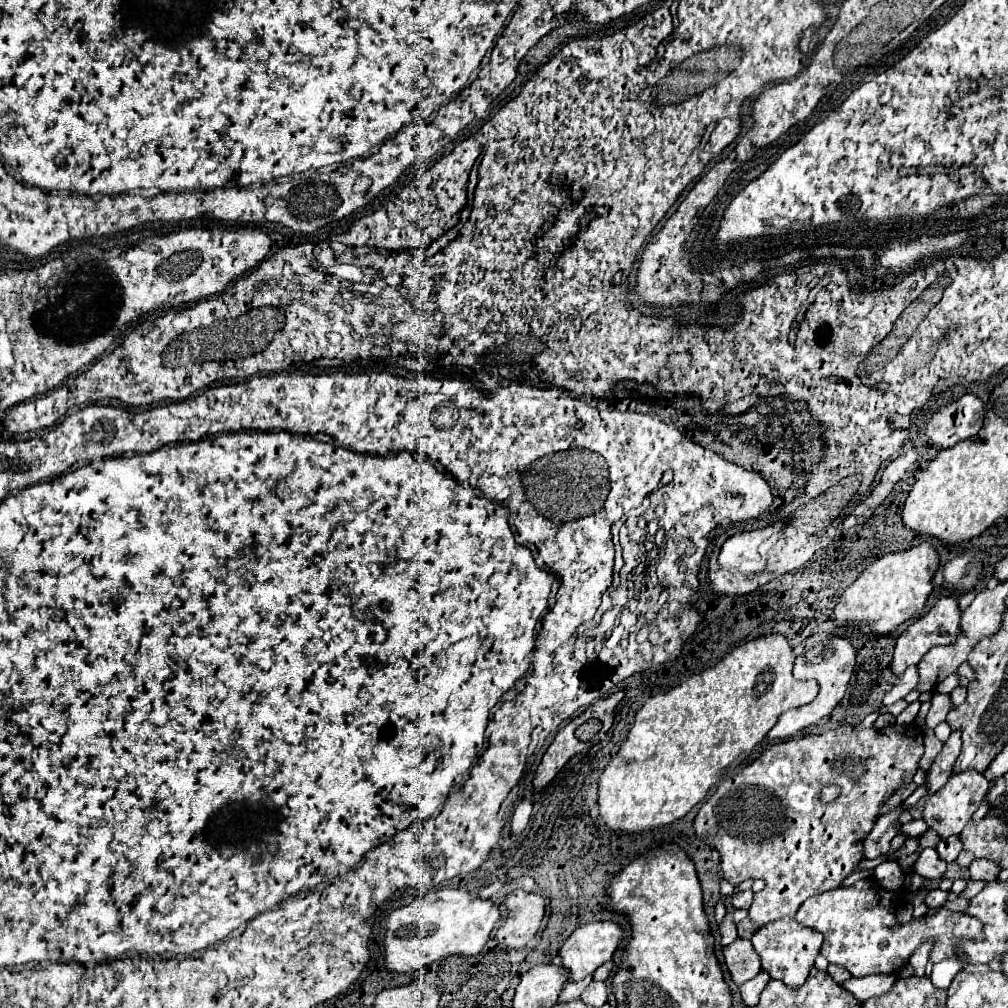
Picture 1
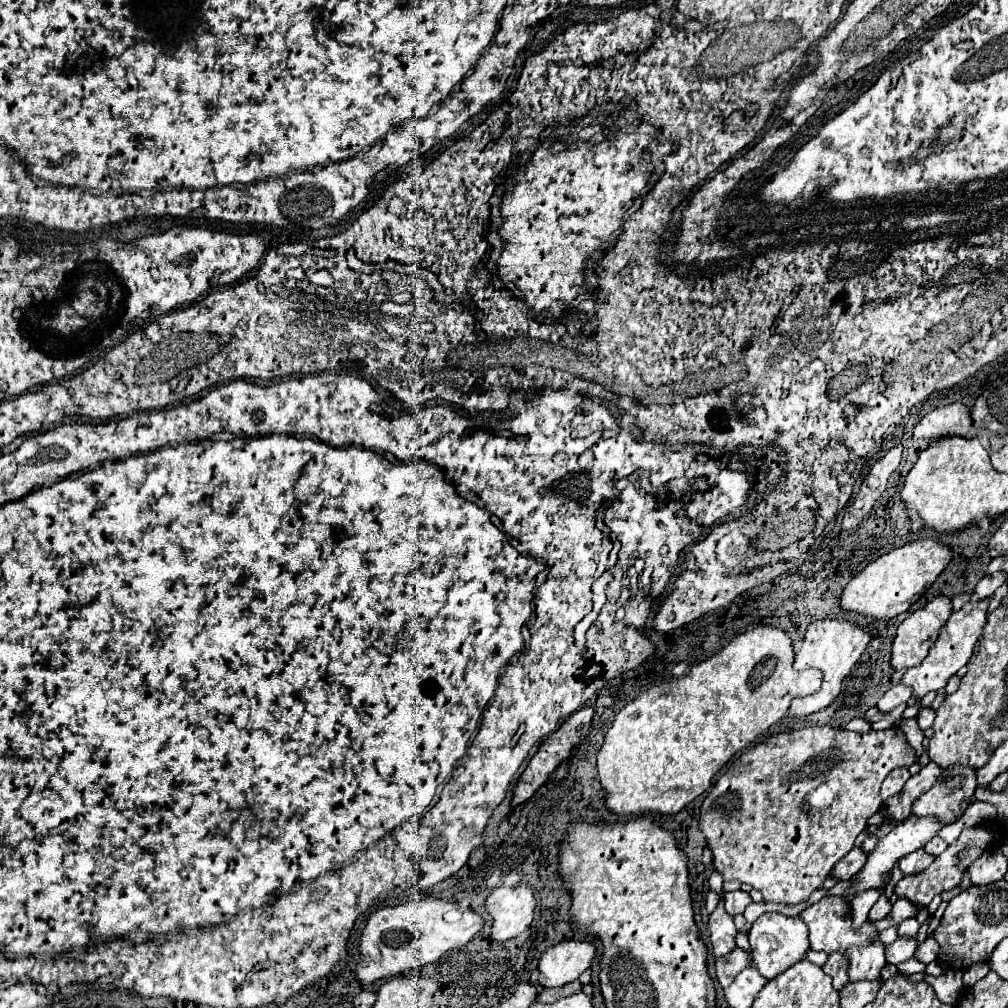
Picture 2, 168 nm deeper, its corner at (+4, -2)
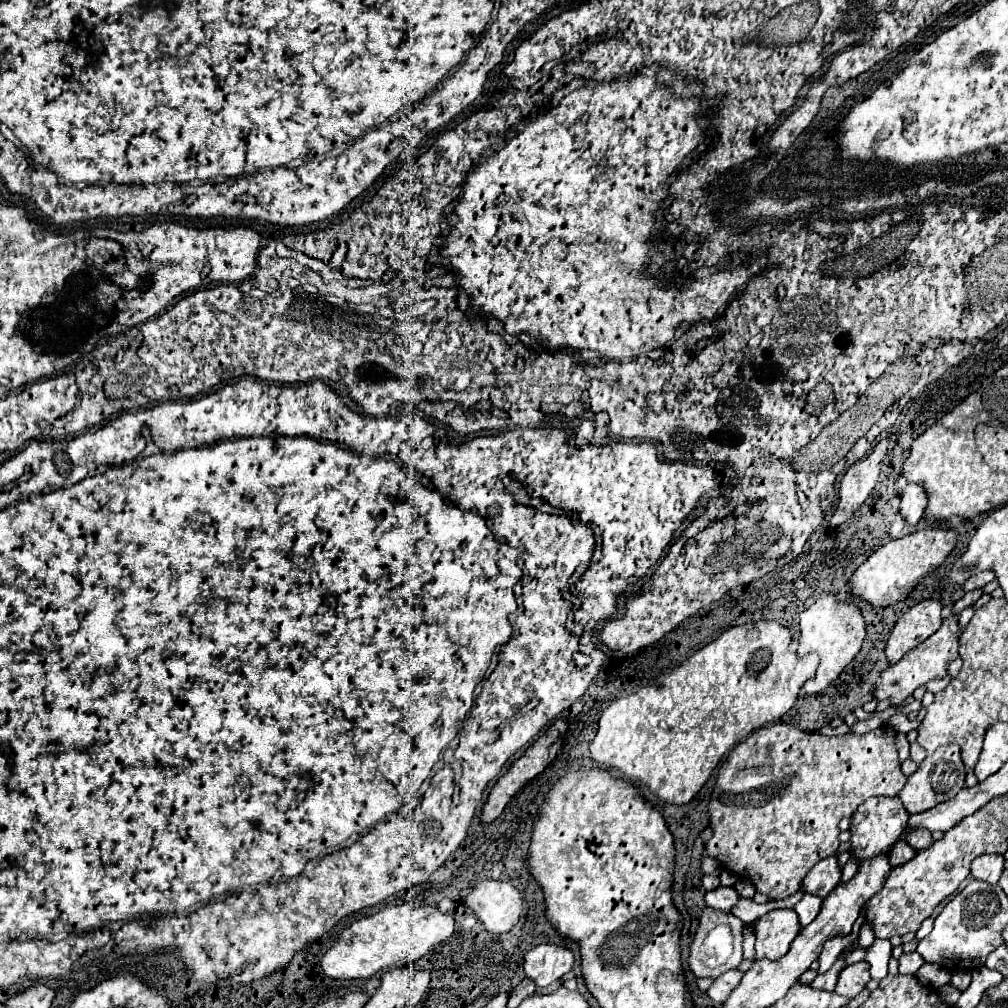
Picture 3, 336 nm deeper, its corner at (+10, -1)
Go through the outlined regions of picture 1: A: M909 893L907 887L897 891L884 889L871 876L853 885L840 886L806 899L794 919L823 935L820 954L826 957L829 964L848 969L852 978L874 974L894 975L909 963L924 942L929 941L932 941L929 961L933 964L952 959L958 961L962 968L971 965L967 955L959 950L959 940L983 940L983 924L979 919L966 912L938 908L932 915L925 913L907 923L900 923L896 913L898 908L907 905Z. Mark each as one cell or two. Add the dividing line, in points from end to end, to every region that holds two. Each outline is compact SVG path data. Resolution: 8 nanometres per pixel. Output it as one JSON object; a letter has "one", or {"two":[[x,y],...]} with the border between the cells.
{"A":"one"}

